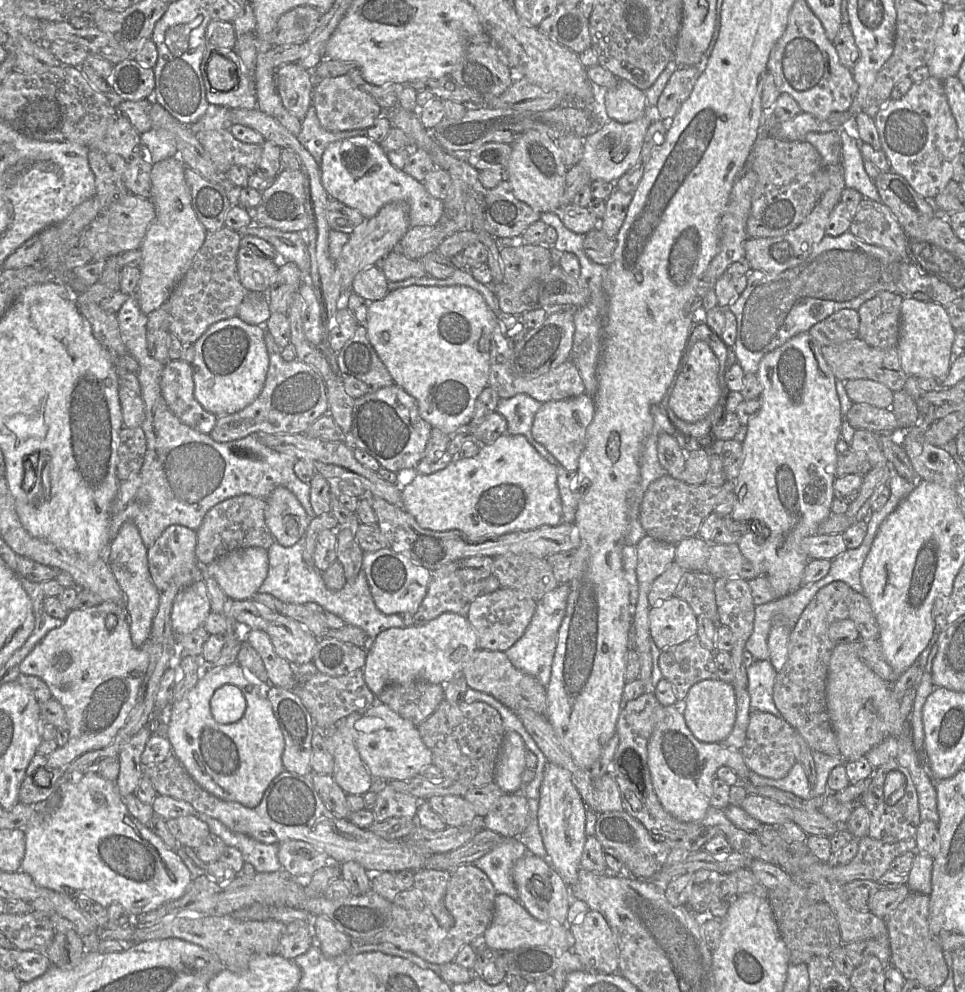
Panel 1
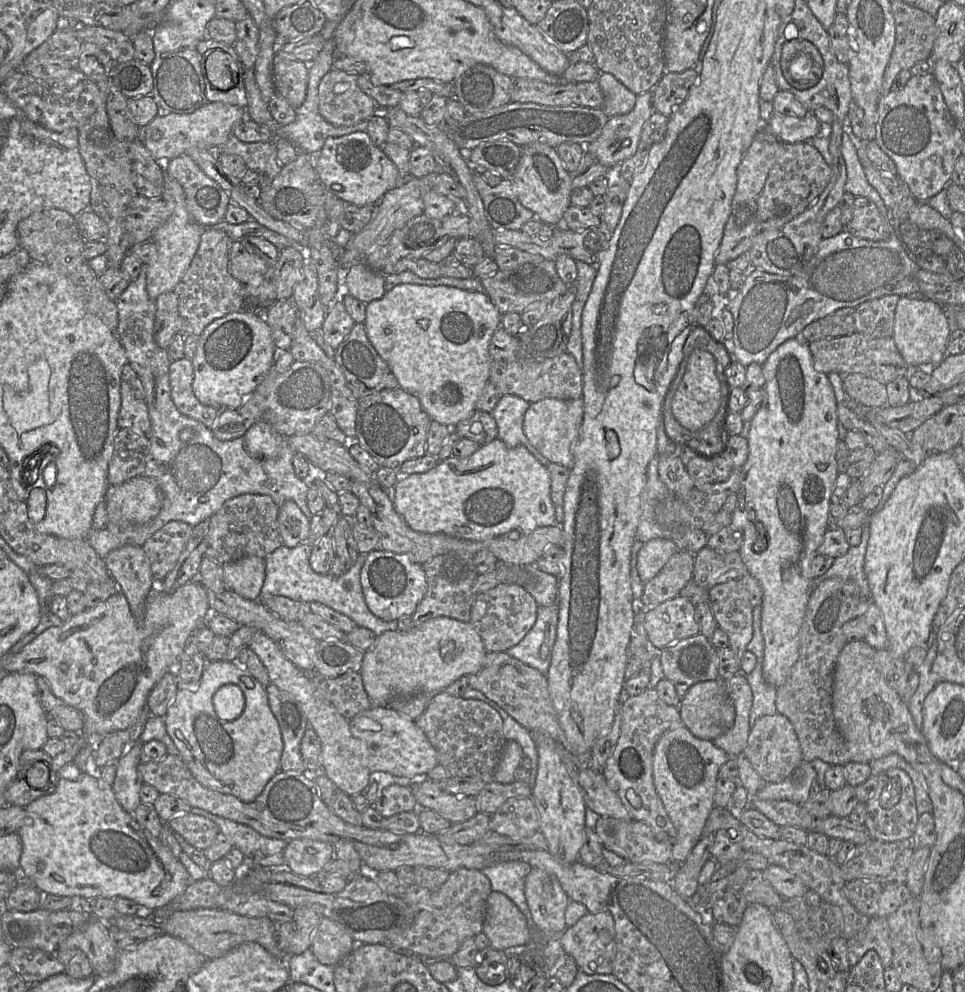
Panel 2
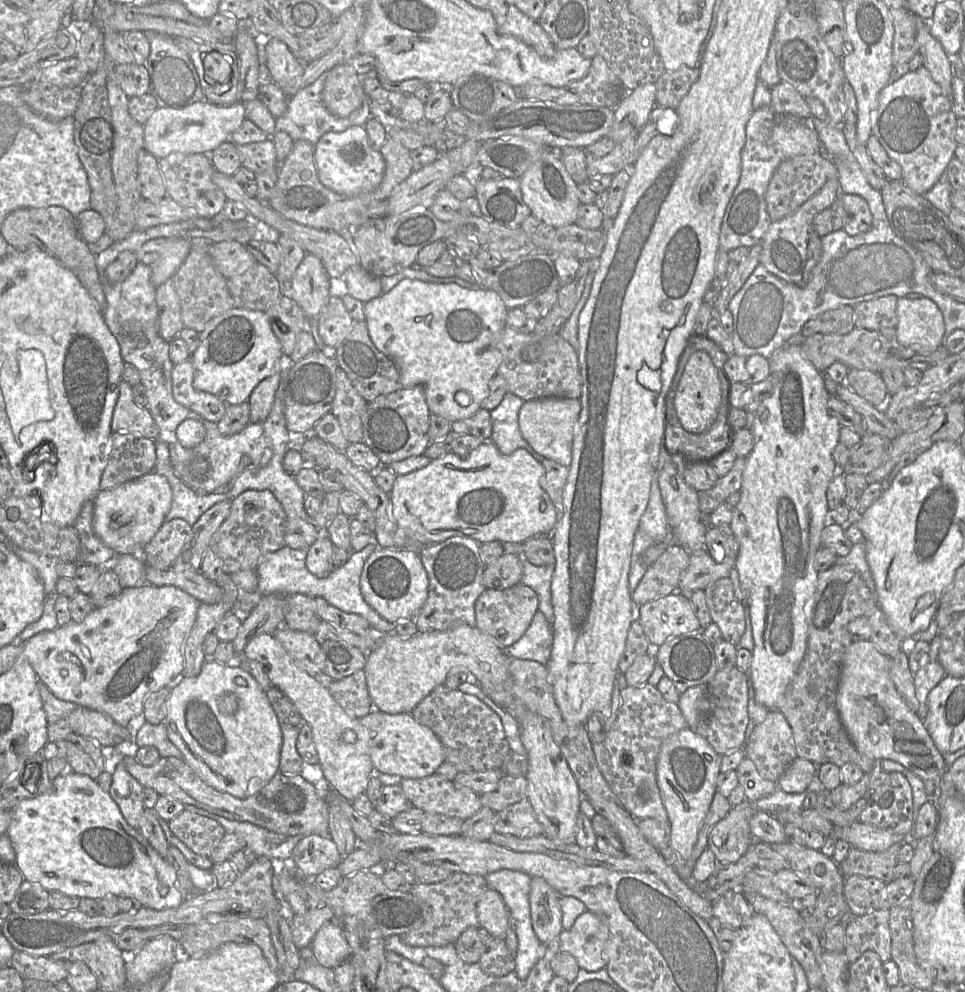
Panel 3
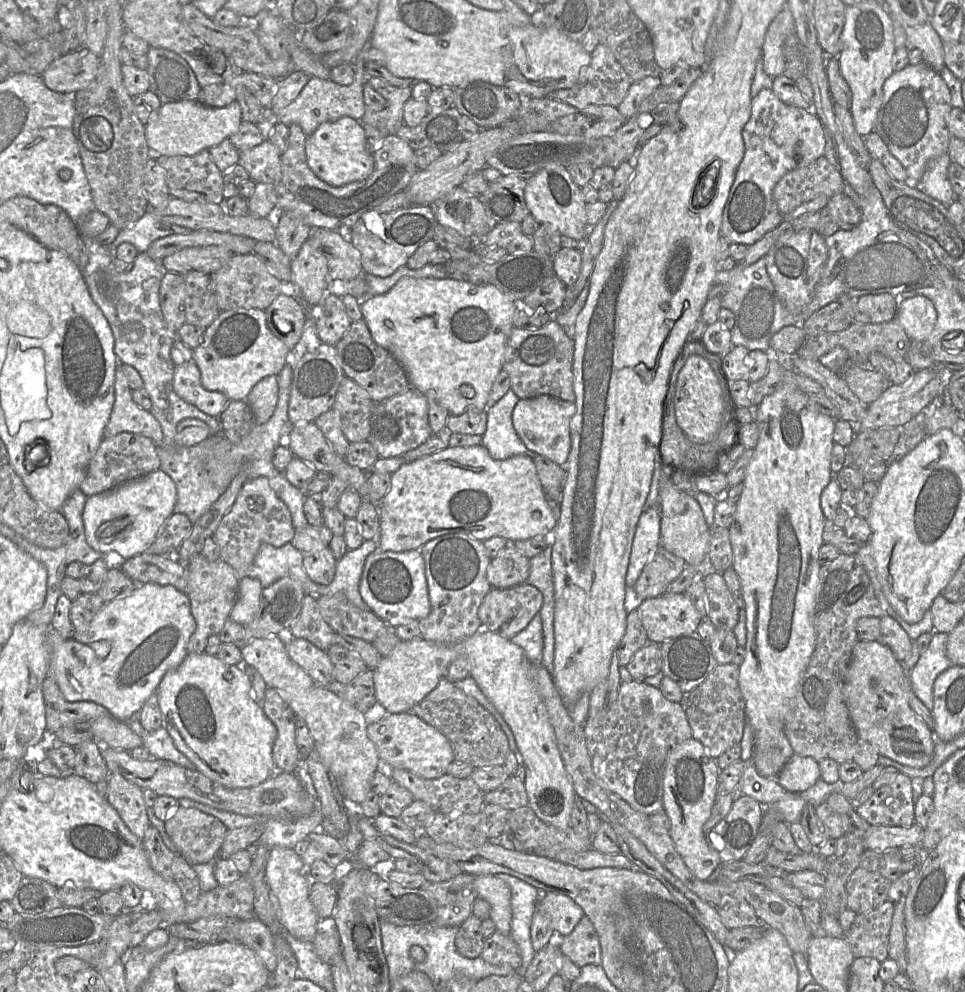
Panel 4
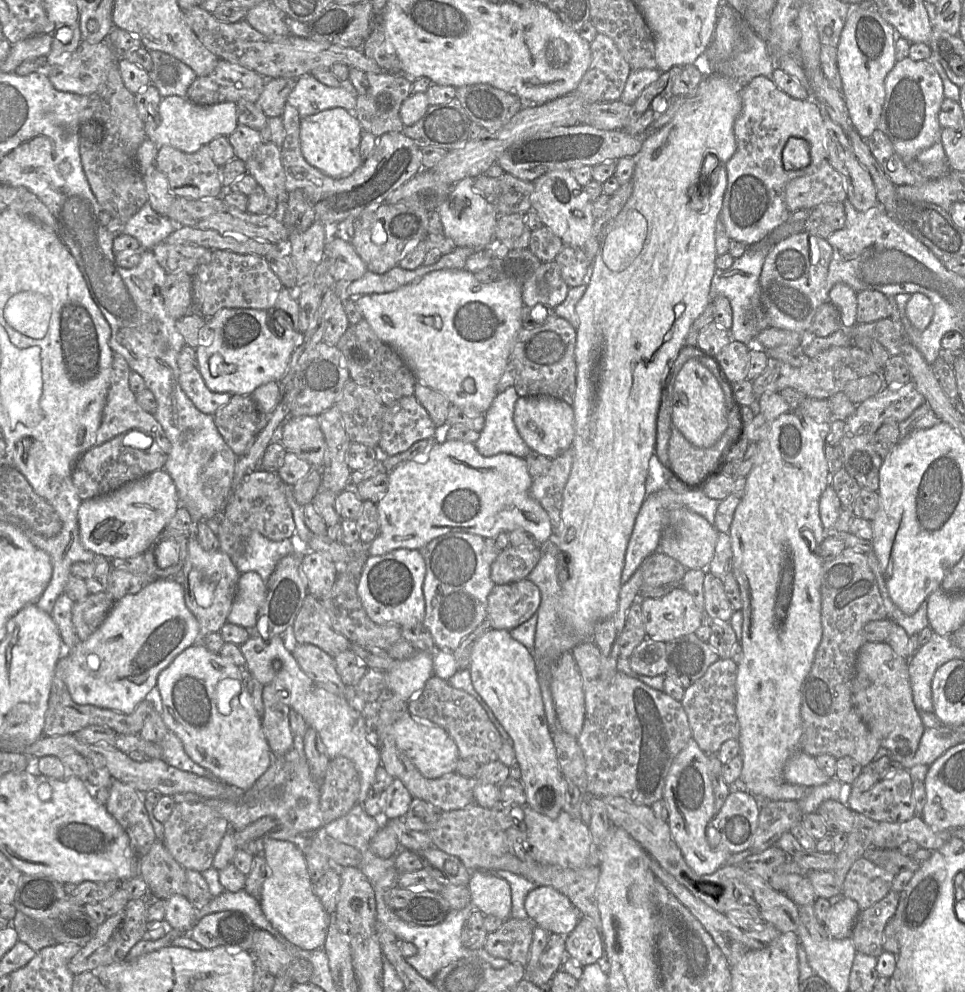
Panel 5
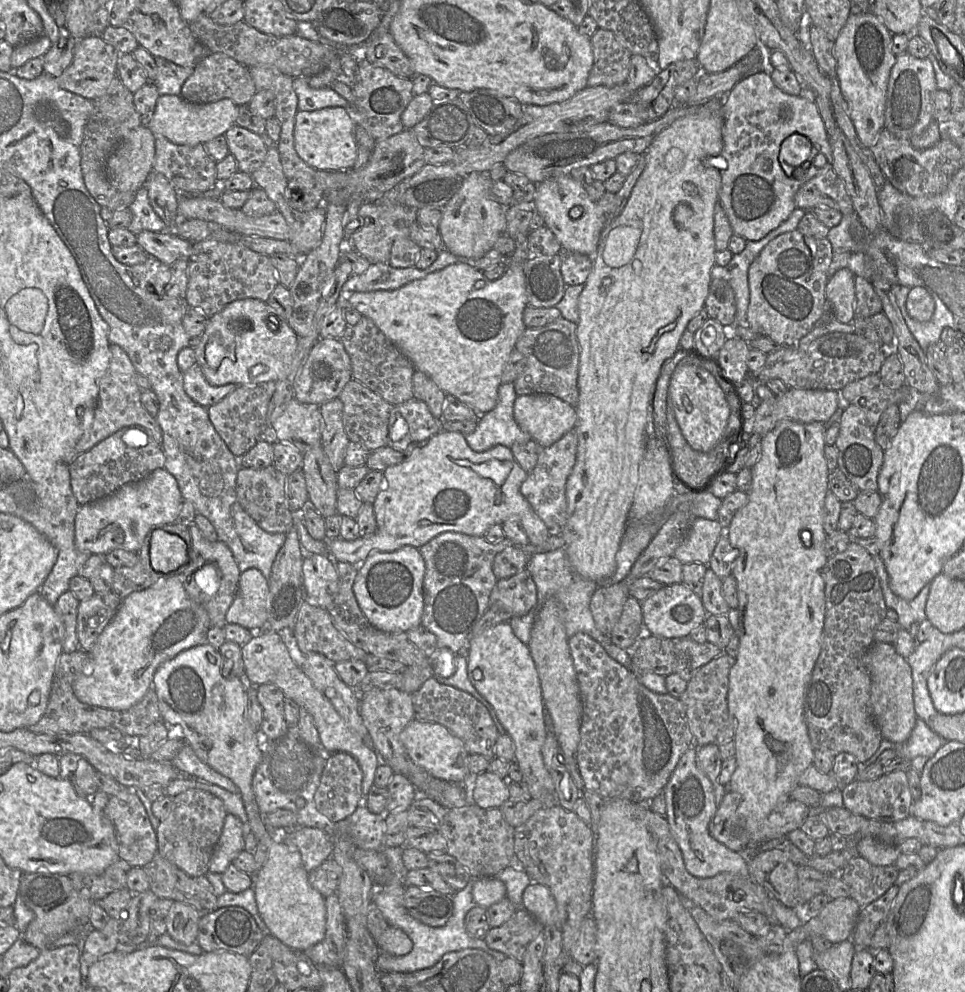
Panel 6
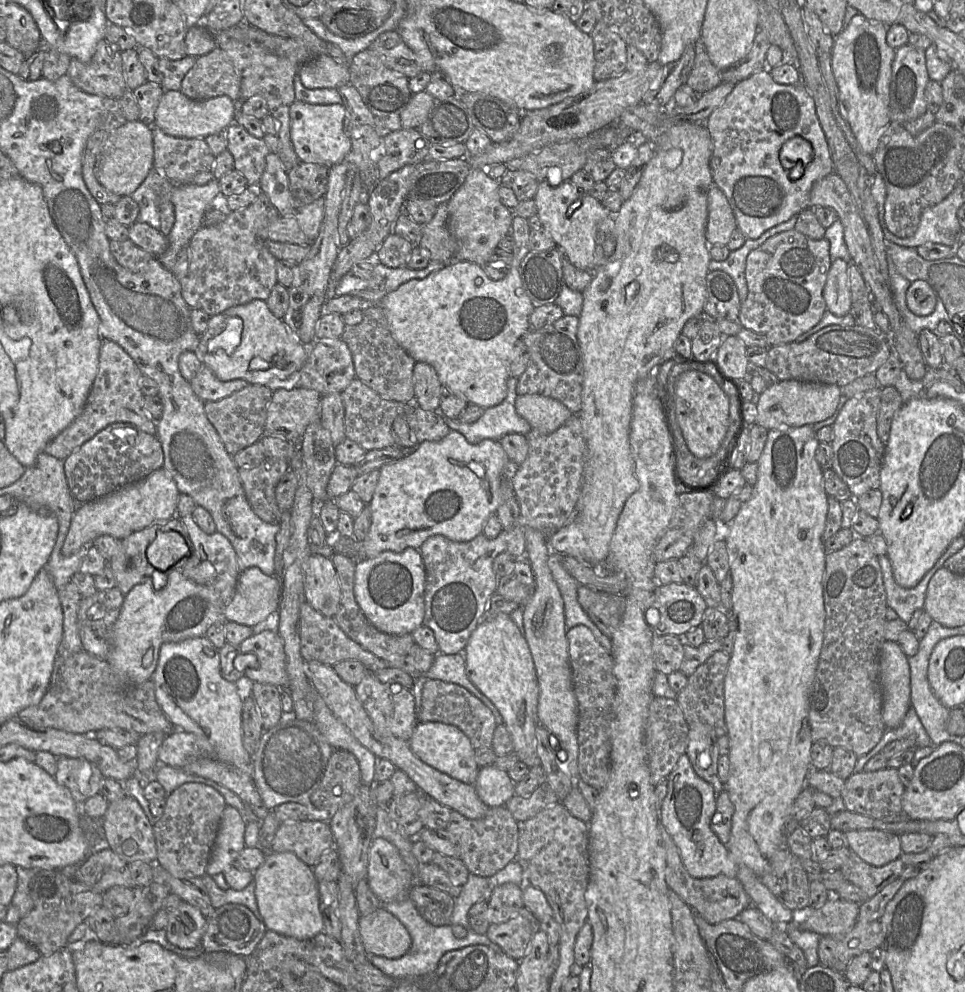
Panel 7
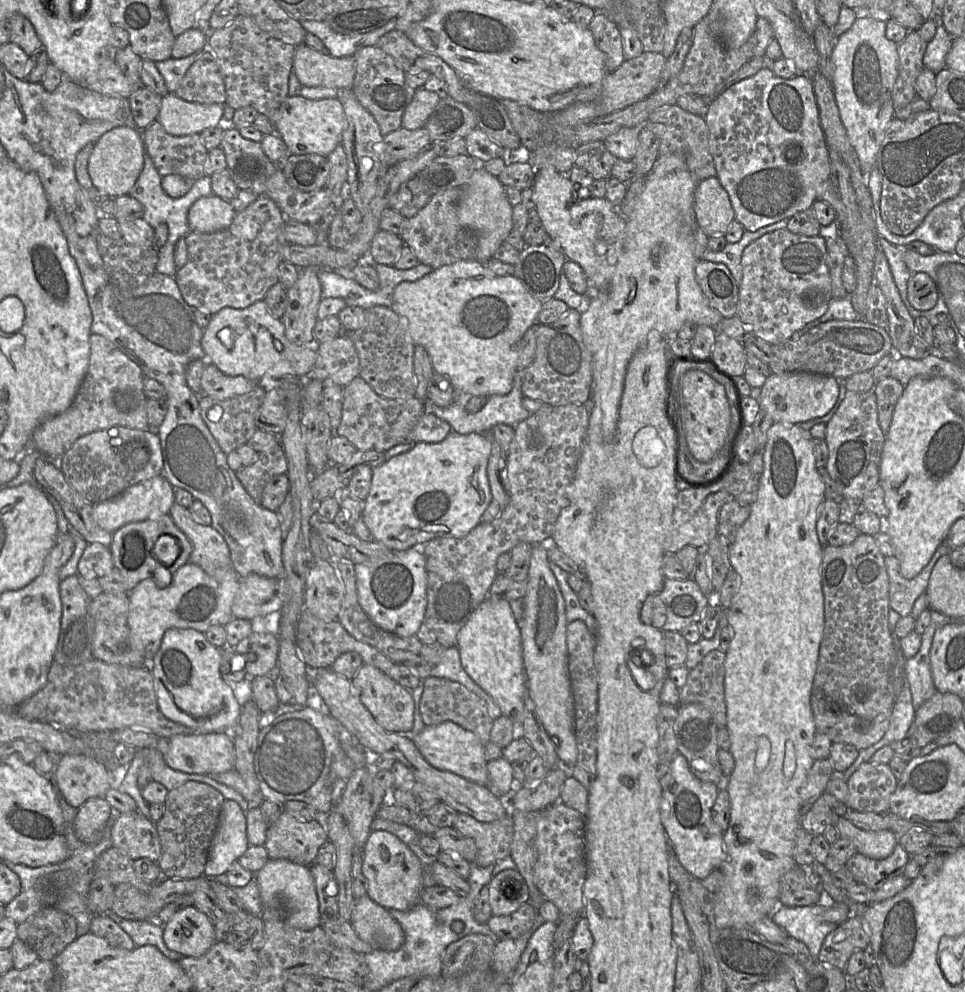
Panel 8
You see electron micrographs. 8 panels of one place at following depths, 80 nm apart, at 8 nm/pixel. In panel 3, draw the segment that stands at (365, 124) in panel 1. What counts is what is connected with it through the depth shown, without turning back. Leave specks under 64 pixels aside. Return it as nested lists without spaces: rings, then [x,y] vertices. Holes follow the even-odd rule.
[[[351,64],[337,65],[327,71],[322,100],[331,114],[347,118],[361,107],[365,99],[362,78]]]

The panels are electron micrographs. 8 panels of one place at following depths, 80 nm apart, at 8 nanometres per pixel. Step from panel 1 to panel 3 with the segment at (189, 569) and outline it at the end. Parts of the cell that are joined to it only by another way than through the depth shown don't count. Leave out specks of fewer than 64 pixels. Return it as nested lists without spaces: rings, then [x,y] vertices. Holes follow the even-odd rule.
[[[184,519],[164,522],[143,549],[143,560],[157,570],[167,570],[175,562],[192,531]]]

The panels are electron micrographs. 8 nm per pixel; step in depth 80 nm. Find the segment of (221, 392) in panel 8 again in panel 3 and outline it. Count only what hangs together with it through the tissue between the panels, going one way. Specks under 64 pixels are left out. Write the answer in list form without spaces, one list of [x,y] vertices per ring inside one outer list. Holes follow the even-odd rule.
[[[191,359],[173,365],[172,393],[174,399],[186,408],[216,424],[223,417],[227,404],[219,397],[193,387],[194,366]]]

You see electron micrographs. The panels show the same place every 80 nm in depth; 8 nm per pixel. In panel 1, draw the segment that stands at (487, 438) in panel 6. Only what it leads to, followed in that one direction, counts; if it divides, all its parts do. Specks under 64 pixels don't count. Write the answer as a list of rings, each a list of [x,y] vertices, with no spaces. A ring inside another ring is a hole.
[[[517,394],[511,398],[500,398],[496,411],[506,419],[508,434],[525,436],[544,459],[558,465],[556,458],[532,436],[533,420],[542,404],[529,395]]]

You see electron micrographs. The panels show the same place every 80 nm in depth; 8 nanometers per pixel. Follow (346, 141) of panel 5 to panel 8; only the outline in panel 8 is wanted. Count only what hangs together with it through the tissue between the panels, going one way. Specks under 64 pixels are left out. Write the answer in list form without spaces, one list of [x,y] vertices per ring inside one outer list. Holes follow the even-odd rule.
[[[288,96],[281,105],[281,117],[274,124],[275,134],[284,141],[291,155],[315,153],[328,155],[342,142],[342,134],[346,127],[346,117],[342,103],[338,98],[310,100],[303,96]]]

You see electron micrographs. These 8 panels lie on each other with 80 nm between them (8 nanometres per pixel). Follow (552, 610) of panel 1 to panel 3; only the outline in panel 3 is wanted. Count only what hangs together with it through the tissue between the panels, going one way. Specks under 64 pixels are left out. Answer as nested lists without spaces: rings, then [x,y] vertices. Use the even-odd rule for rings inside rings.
[[[538,609],[521,638],[505,650],[510,657],[533,660],[547,665],[552,646],[552,623]]]

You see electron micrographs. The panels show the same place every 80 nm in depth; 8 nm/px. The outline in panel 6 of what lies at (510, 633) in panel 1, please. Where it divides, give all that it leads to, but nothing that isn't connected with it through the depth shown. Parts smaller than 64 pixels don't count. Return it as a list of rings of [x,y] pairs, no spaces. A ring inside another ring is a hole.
[[[527,569],[510,578],[498,579],[490,594],[491,609],[503,610],[512,617],[536,610],[537,586]]]

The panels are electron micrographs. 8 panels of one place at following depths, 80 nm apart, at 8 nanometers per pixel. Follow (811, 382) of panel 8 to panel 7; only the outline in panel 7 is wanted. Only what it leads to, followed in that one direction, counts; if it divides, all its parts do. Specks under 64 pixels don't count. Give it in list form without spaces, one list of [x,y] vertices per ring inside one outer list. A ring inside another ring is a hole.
[[[783,380],[768,386],[757,403],[756,424],[772,430],[781,427],[813,425],[831,417],[841,396],[841,388],[833,384]]]

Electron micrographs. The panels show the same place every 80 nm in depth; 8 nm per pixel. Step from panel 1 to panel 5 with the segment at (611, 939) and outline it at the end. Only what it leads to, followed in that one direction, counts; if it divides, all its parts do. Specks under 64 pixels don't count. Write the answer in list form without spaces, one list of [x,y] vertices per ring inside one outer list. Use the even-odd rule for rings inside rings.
[[[582,916],[574,930],[565,937],[566,957],[572,957],[582,967],[603,962],[605,950],[601,933],[589,918]]]

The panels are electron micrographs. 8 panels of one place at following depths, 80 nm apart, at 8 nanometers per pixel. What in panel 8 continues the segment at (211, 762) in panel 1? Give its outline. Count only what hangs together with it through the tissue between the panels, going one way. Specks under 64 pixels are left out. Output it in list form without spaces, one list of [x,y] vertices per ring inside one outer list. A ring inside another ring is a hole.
[[[194,629],[167,630],[153,658],[151,669],[162,714],[195,733],[232,735],[242,706],[236,700],[232,687],[222,679],[220,663],[220,650],[206,639],[203,632]]]

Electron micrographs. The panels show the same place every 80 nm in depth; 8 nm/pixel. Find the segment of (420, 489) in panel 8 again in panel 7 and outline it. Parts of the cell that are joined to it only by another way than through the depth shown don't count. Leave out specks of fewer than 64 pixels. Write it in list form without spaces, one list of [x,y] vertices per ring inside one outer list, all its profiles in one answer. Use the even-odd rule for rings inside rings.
[[[450,429],[448,435],[439,441],[423,441],[417,445],[416,449],[400,459],[397,462],[383,465],[379,469],[379,479],[375,488],[373,497],[368,504],[371,510],[371,525],[369,532],[361,541],[363,548],[363,555],[366,558],[375,557],[383,551],[402,552],[407,547],[413,547],[419,549],[422,543],[433,535],[443,535],[455,541],[470,541],[479,534],[483,533],[483,528],[486,520],[489,516],[496,514],[497,509],[501,503],[501,486],[502,480],[506,477],[509,481],[512,481],[514,474],[516,473],[518,466],[516,463],[511,461],[499,441],[491,439],[485,439],[478,444],[469,443],[465,437],[457,432]]]

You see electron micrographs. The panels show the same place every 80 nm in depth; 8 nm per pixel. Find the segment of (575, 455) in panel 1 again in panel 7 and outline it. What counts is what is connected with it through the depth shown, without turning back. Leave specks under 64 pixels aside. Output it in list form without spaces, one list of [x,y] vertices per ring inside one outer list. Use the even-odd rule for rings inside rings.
[[[537,394],[518,395],[515,410],[532,430],[543,435],[553,433],[572,416],[572,412],[561,402]]]

